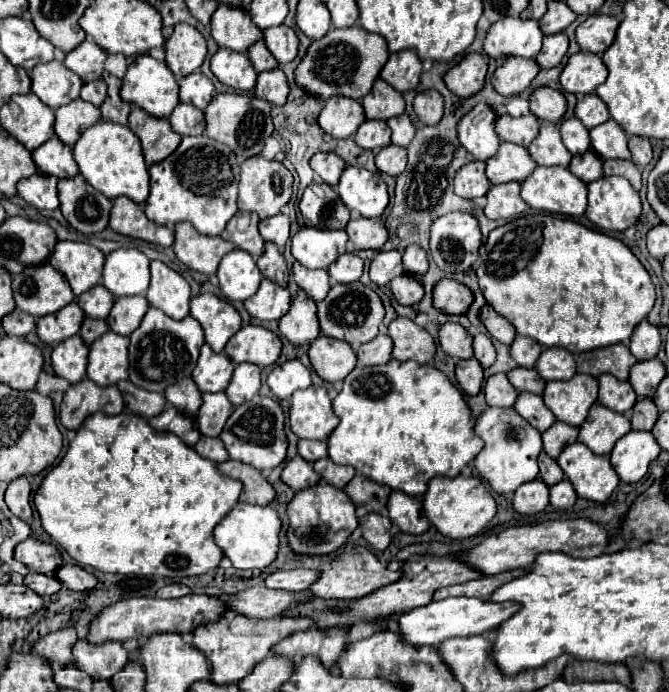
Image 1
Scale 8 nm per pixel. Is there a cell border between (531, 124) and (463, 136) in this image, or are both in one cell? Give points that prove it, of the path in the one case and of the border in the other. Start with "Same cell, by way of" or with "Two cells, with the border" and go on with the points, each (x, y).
Two cells, with the border (497, 117), (495, 129), (501, 141)

